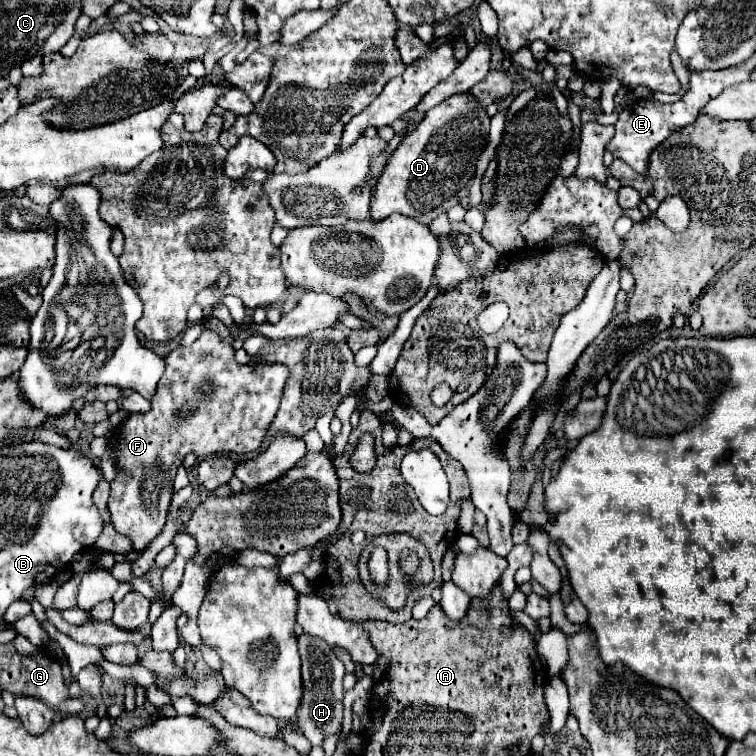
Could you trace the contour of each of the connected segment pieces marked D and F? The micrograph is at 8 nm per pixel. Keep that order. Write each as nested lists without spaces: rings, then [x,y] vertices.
[[[459,93],[433,107],[427,117],[403,137],[383,167],[373,193],[371,221],[383,221],[391,213],[401,213],[427,225],[441,213],[447,213],[469,195],[477,159],[487,145],[487,137],[489,115],[477,105],[475,97]]]
[[[203,331],[195,343],[177,347],[165,357],[167,369],[151,399],[151,411],[133,413],[123,425],[117,427],[115,467],[119,471],[115,481],[111,483],[109,511],[115,531],[127,535],[133,541],[133,549],[137,553],[145,551],[149,543],[161,533],[173,495],[173,479],[177,467],[183,463],[187,453],[205,453],[205,457],[221,453],[249,455],[261,447],[267,435],[267,429],[279,409],[281,393],[289,379],[289,369],[283,363],[261,363],[259,367],[243,367],[235,361],[233,353],[233,347],[223,347],[221,339],[213,331]]]

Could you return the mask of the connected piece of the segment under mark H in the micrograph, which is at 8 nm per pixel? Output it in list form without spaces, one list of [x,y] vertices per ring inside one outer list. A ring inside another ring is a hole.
[[[299,635],[299,655],[301,655],[301,675],[303,675],[303,697],[297,707],[295,723],[299,725],[301,733],[309,739],[309,743],[321,745],[325,737],[337,735],[343,727],[343,675],[345,665],[337,659],[333,649],[315,635]]]

